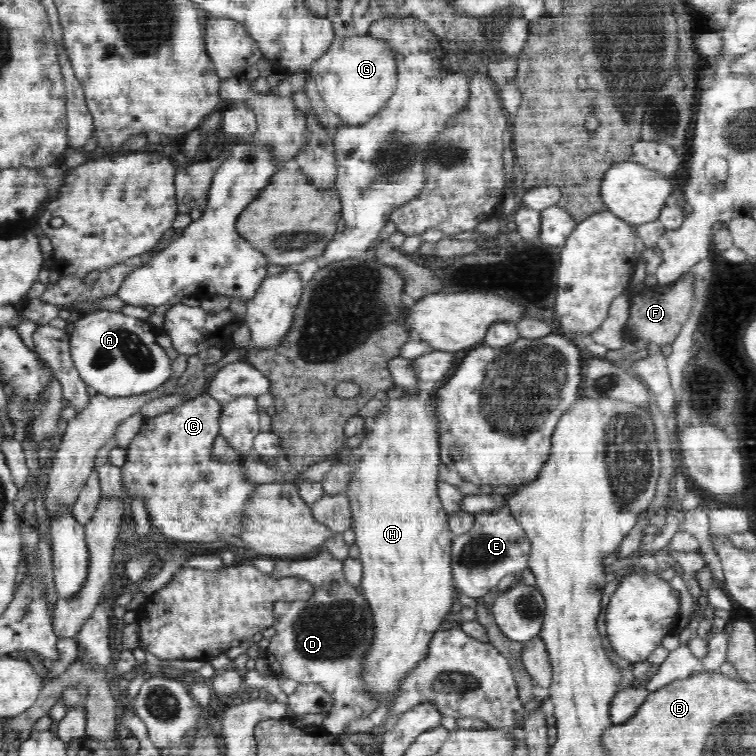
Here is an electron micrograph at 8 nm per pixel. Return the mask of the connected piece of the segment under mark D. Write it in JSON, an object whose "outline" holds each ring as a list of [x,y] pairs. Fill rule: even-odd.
{"outline":[[[321,550],[313,558],[275,558],[272,574],[275,579],[299,577],[313,586],[308,599],[297,599],[296,602],[279,602],[275,604],[274,630],[276,634],[270,639],[270,646],[265,658],[270,670],[278,678],[286,676],[299,684],[314,683],[332,695],[332,708],[323,722],[323,727],[334,736],[341,736],[348,730],[354,720],[367,718],[379,704],[379,696],[366,686],[366,657],[375,642],[375,623],[364,596],[347,585],[343,574],[343,561],[334,558],[328,551]]]}

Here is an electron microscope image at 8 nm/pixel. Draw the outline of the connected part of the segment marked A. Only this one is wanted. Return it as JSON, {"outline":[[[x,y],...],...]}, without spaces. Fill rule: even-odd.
{"outline":[[[100,309],[76,316],[69,330],[74,366],[87,386],[110,398],[152,392],[172,376],[171,360],[165,349],[156,343],[156,333],[146,321],[120,311]]]}

